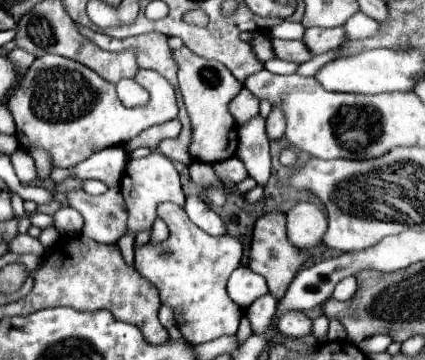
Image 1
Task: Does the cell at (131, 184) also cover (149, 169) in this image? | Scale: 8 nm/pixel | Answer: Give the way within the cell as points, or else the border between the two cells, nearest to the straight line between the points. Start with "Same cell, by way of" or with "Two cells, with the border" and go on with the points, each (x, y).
Same cell, by way of (140, 178)

